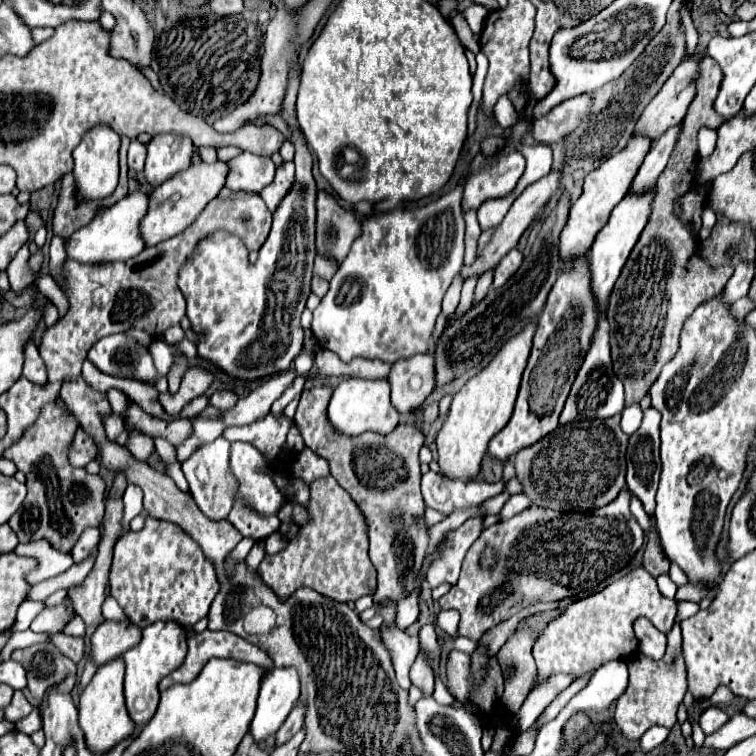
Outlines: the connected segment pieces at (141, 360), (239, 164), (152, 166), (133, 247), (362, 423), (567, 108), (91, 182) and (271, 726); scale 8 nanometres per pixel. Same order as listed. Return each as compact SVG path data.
M115 333L99 339L89 349L89 361L107 375L129 377L143 383L155 383L157 369L147 347L139 345L127 333Z
M241 153L239 157L229 161L231 173L227 175L227 189L245 191L245 193L261 193L273 181L275 165L271 157L259 157L253 153Z
M155 135L147 145L147 161L143 171L147 183L157 187L175 173L187 169L191 165L191 155L193 141L187 135Z
M135 191L125 195L121 201L117 201L113 207L105 209L101 215L97 215L89 225L81 227L71 235L71 239L65 245L67 257L79 261L79 263L105 263L105 261L127 261L135 257L139 251L145 249L145 241L141 239L141 219L147 213L149 205L149 193Z
M345 379L345 381L341 381L339 387L335 389L333 397L331 397L327 413L329 413L331 425L339 433L349 435L349 437L361 435L365 431L387 435L399 423L399 413L391 405L391 399L389 399L389 381L387 379L377 379L377 381L369 381L369 379Z
M579 95L579 97L567 99L561 105L553 107L547 115L543 115L531 123L531 137L543 145L557 143L567 133L571 133L571 129L575 129L581 123L581 119L589 113L589 109L591 109L589 95Z
M95 125L83 135L81 143L73 151L73 175L77 181L77 195L81 199L105 199L115 191L119 179L119 145L121 137L109 125Z
M295 667L271 669L263 677L257 701L257 713L253 717L249 731L257 743L273 735L283 725L295 701L299 699L299 689L301 685Z

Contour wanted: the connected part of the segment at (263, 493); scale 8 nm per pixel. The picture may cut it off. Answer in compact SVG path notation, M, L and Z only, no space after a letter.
M239 441L231 443L231 469L235 469L235 477L239 481L237 495L243 495L255 511L277 515L285 505L285 497L275 487L269 473L261 473L259 467L269 471L267 459L257 449Z

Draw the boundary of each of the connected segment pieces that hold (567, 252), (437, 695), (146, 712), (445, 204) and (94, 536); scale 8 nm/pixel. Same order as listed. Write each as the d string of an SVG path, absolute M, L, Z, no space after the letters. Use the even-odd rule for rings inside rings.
M633 135L631 141L625 145L623 151L615 153L609 161L601 163L601 167L597 167L595 171L591 171L585 177L585 187L581 197L573 203L571 213L569 213L569 221L561 233L561 243L559 243L559 253L563 261L573 261L575 257L581 257L589 251L591 241L595 239L595 233L599 233L599 229L607 223L607 217L611 215L611 209L629 193L631 183L645 159L645 155L651 149L651 139L643 137L643 135Z
M437 679L435 681L435 693L433 693L433 699L439 703L439 705L453 705L453 695L445 689L445 685Z
M157 621L145 627L143 639L123 655L125 665L127 665L125 699L127 699L129 715L137 725L145 725L155 715L157 703L159 703L157 685L163 677L167 677L185 661L185 653L187 653L185 629L177 621Z
M463 185L451 193L417 209L393 209L363 219L363 235L355 241L349 255L331 279L327 295L313 311L311 331L319 347L333 351L341 361L355 357L381 359L395 363L419 353L427 353L433 337L435 319L441 313L441 301L453 277L463 267L463 235L465 221L461 213Z
M87 529L87 533L83 533L83 537L77 541L77 545L71 553L73 561L81 563L83 559L87 559L93 553L93 549L97 547L97 543L99 543L99 529Z

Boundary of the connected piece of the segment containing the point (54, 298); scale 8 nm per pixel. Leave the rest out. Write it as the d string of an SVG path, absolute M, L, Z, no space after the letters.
M36 273L36 285L40 292L52 301L58 308L59 317L64 317L69 309L69 303L58 285L51 279L50 275Z

